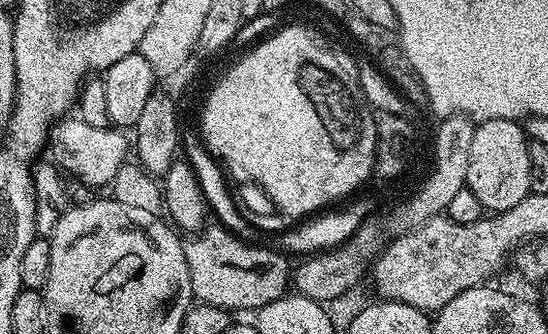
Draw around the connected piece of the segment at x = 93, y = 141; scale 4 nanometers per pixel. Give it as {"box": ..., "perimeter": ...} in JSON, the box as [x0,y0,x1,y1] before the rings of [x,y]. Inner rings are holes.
{"box":[47,117,131,189],"perimeter":[[[66,117],[53,124],[47,143],[50,148],[53,146],[52,162],[66,176],[74,175],[77,183],[85,183],[88,187],[100,189],[108,188],[115,173],[119,173],[121,166],[127,162],[125,150],[130,150],[131,143],[128,138],[125,140],[125,135],[124,130],[114,129],[109,125],[96,127],[87,125],[87,121],[80,117]]]}

